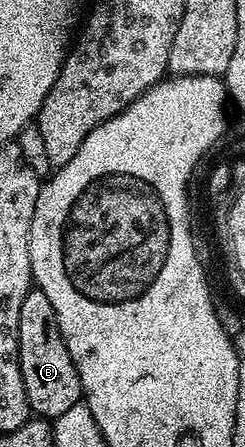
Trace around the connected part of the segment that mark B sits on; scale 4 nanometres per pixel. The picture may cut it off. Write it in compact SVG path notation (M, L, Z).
M38 289L28 291L25 301L21 301L19 368L27 394L27 406L34 414L35 411L39 414L36 416L54 421L61 417L61 413L65 413L82 400L83 386L73 365L73 357L69 357L69 349L61 337L57 313L53 313L49 297L45 297L45 293Z

